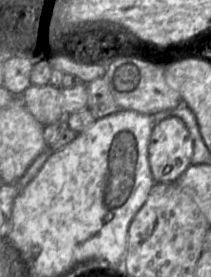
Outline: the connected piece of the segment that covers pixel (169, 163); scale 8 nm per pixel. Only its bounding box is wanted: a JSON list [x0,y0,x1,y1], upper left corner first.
[148,117,193,183]

